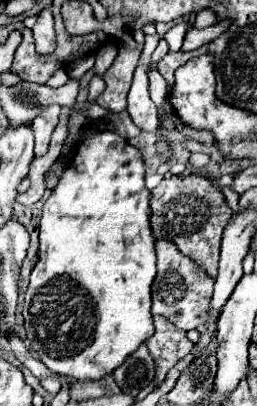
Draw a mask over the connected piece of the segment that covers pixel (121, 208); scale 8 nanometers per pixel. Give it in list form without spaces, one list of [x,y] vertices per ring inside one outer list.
[[[95,133],[83,139],[71,165],[45,201],[39,223],[37,263],[25,295],[23,319],[27,341],[49,371],[75,381],[99,381],[111,375],[147,337],[155,333],[151,283],[157,275],[155,239],[149,227],[149,199],[139,151],[117,133]]]

